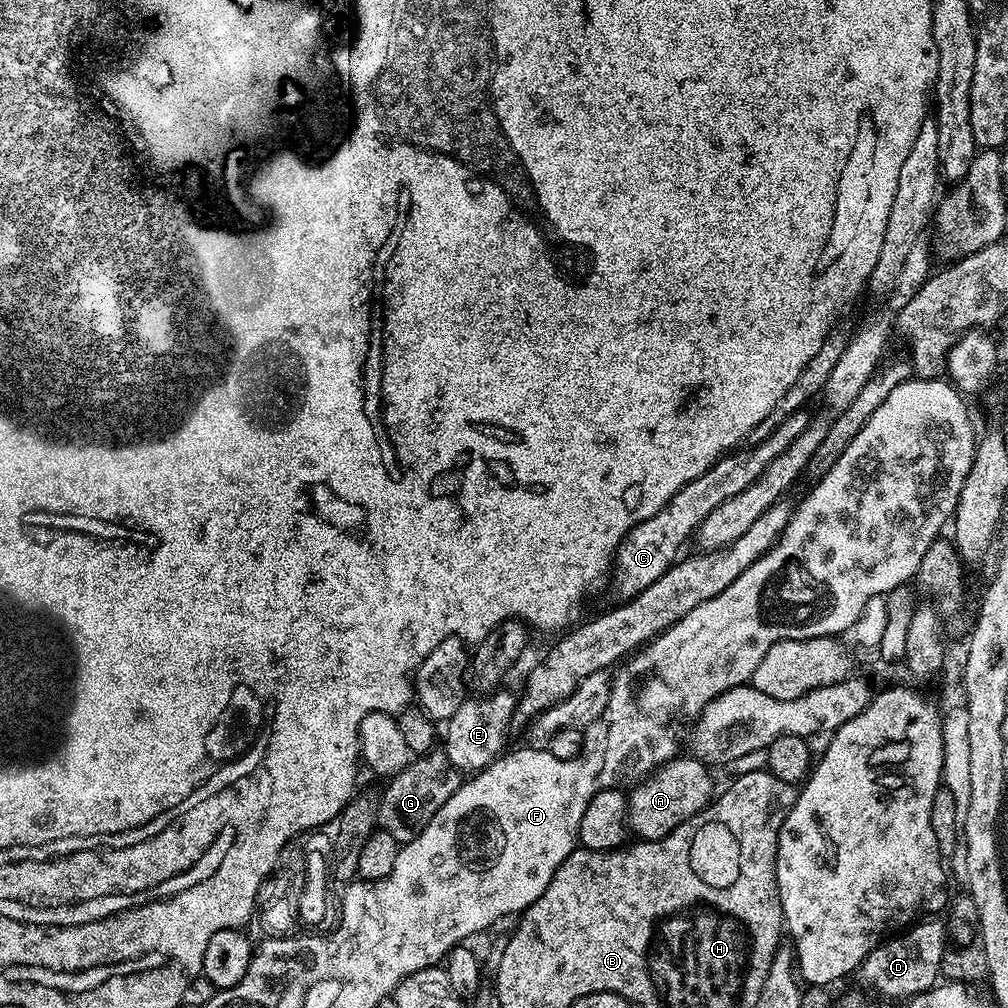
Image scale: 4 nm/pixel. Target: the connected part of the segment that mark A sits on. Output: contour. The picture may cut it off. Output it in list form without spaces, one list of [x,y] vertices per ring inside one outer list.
[[[680,754],[660,765],[633,792],[627,793],[627,825],[641,840],[661,840],[675,828],[682,826],[694,814],[704,811],[714,799],[712,776],[709,765],[697,760],[691,754]]]

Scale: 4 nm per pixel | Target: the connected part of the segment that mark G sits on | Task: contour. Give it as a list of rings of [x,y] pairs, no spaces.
[[[433,750],[417,755],[408,767],[391,777],[378,796],[376,819],[379,827],[389,832],[397,842],[407,842],[423,830],[426,822],[442,810],[446,798],[454,794],[462,783],[462,773],[453,766],[443,750]]]

